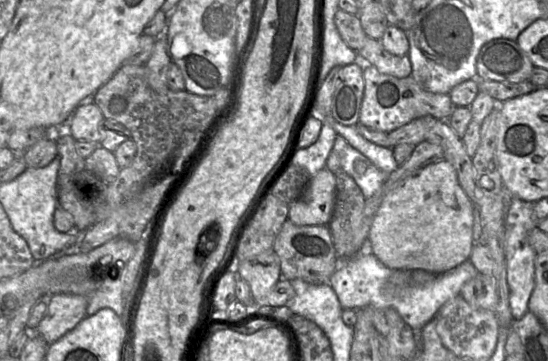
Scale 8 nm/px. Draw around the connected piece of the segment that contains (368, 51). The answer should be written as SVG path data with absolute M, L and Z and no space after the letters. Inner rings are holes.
M366 37L364 46L356 52L383 74L397 78L411 76L412 65L408 55L396 56L389 53L380 40Z

